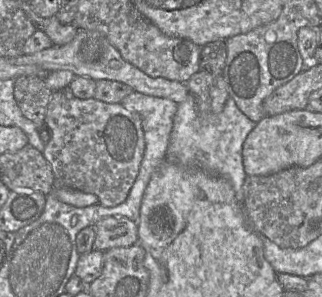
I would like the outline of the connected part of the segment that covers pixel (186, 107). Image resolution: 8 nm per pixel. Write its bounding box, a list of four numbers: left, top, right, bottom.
[166,92,256,206]

